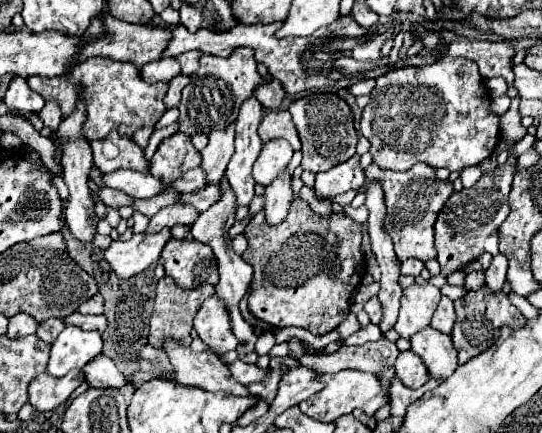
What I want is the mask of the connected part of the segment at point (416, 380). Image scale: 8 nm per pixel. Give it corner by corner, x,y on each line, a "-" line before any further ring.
412,351
400,353
398,359
396,359
394,369
396,369
396,375
402,379
402,383
406,387
410,387
410,389
418,389
418,387
422,387
430,379
426,365

